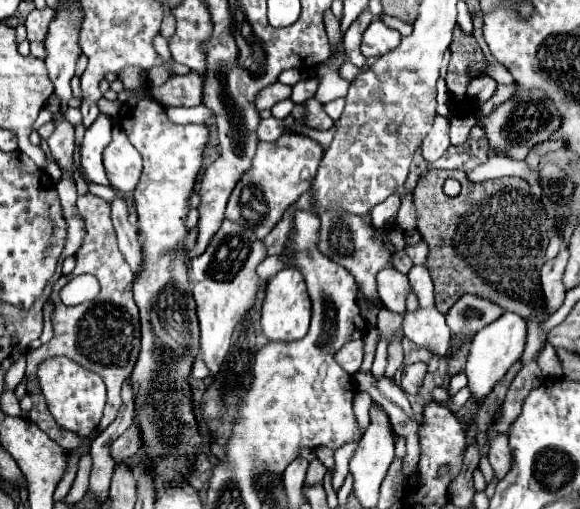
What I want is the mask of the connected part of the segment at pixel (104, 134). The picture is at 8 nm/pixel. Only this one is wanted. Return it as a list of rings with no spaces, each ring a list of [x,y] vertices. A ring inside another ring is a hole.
[[[100,113],[98,119],[86,129],[84,141],[82,141],[82,167],[88,177],[88,181],[108,185],[104,165],[102,165],[102,151],[110,143],[110,133],[112,133],[112,123],[106,113]]]

